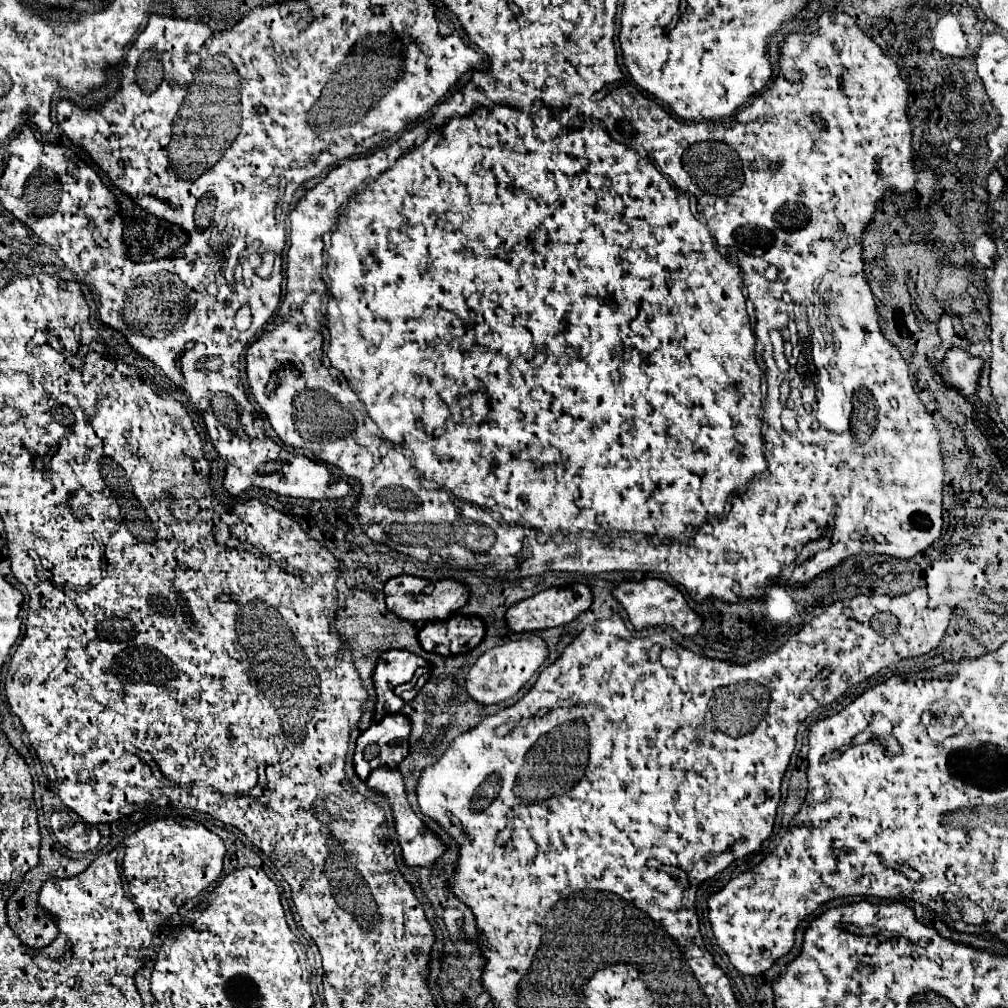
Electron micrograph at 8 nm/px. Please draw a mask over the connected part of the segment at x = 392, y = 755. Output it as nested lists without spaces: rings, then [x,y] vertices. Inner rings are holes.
[[[387,714],[381,722],[373,722],[357,738],[355,774],[367,780],[377,766],[397,766],[409,752],[409,718],[403,714]]]

